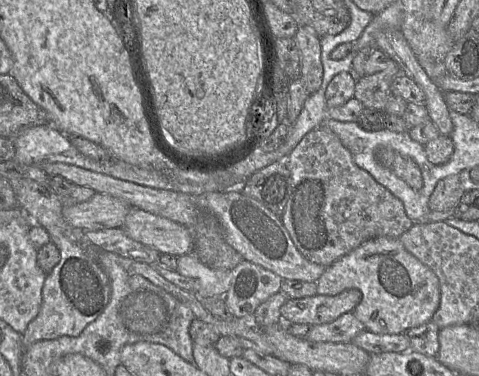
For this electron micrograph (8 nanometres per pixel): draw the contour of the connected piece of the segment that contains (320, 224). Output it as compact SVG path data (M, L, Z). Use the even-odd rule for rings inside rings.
M319 126L308 132L285 161L290 171L291 191L281 220L298 251L310 262L327 267L370 239L399 238L414 224L401 200L358 167L351 152L327 127Z

